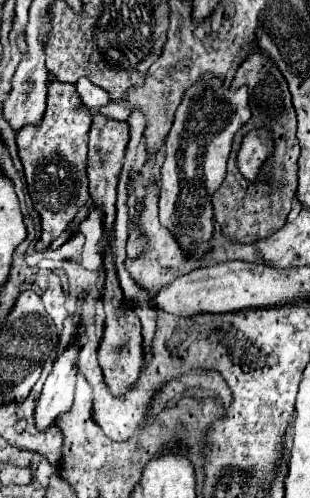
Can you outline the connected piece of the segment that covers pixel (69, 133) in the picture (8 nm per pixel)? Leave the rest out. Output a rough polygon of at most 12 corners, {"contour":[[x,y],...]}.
{"contour":[[48,81],[44,121],[16,135],[42,217],[38,251],[90,201],[92,115]]}

